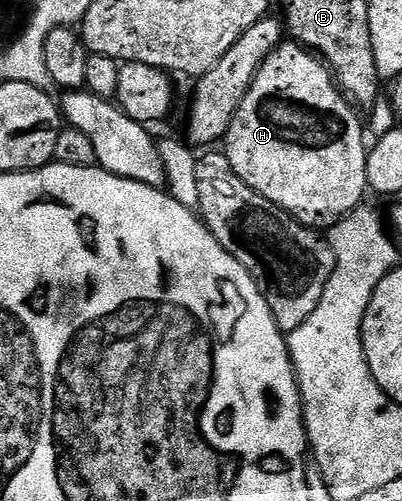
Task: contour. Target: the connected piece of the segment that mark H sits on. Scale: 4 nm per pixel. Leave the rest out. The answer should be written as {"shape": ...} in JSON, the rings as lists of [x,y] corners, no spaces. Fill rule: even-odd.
{"shape":[[[284,40],[281,41],[274,52],[270,52],[270,56],[266,56],[266,60],[258,68],[242,104],[234,116],[231,131],[225,134],[222,139],[222,152],[230,160],[230,168],[234,168],[236,175],[250,188],[254,188],[254,192],[258,192],[266,200],[270,200],[275,206],[282,208],[293,218],[297,218],[302,225],[308,226],[312,230],[324,232],[340,222],[344,215],[361,205],[365,201],[364,194],[369,193],[368,177],[366,176],[368,150],[366,149],[366,142],[364,146],[364,126],[360,123],[359,117],[361,118],[361,115],[356,107],[344,97],[343,90],[337,86],[336,79],[327,65],[311,50],[301,46],[299,42]]]}

